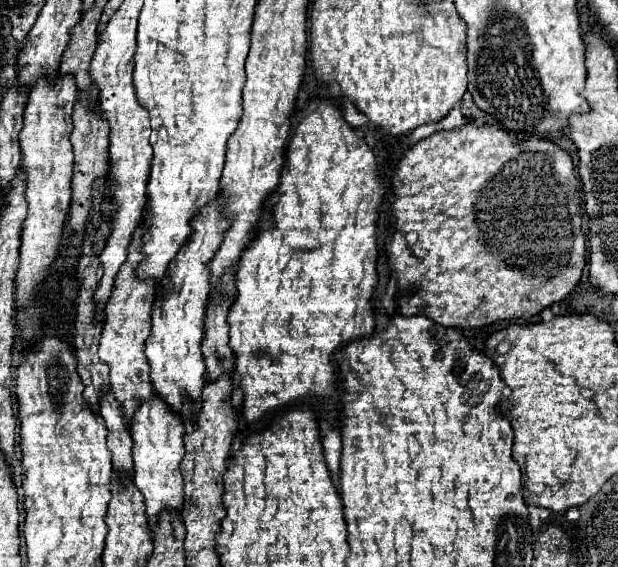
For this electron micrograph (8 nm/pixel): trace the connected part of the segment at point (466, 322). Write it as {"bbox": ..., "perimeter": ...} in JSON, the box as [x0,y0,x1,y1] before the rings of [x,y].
{"bbox":[387,123,587,329],"perimeter":[[[467,123],[451,131],[437,131],[431,137],[415,143],[405,153],[393,175],[393,189],[397,197],[393,203],[393,215],[397,219],[397,225],[391,241],[387,243],[387,253],[389,253],[389,267],[397,273],[397,287],[403,293],[399,297],[401,315],[407,317],[425,315],[443,327],[461,327],[461,329],[485,327],[505,319],[519,319],[523,317],[523,313],[525,317],[533,317],[539,315],[545,307],[567,297],[583,275],[585,255],[587,255],[585,233],[583,233],[583,217],[585,217],[583,187],[581,187],[581,179],[575,175],[571,155],[549,139],[541,139],[541,137],[519,139],[513,133],[499,129],[495,125],[477,127],[473,123]]]}

